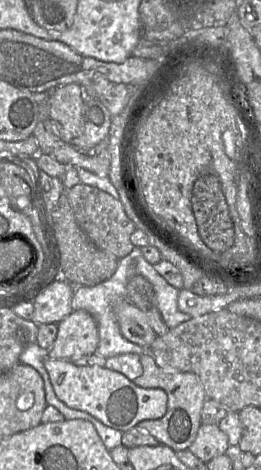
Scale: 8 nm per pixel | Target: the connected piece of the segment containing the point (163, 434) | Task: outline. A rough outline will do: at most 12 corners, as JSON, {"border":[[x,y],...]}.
{"border":[[149,351],[133,383],[161,388],[167,409],[135,427],[175,452],[195,440],[207,399],[192,372],[166,371]]}

